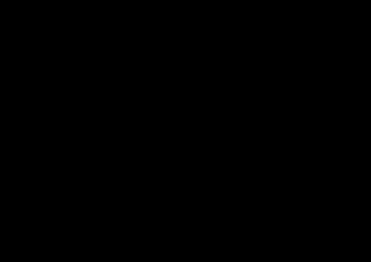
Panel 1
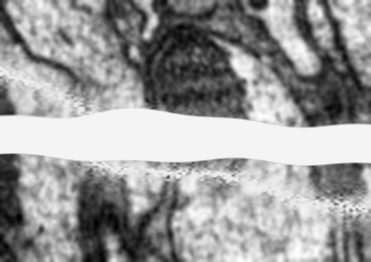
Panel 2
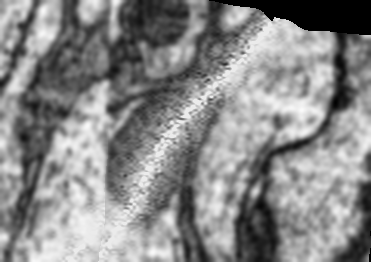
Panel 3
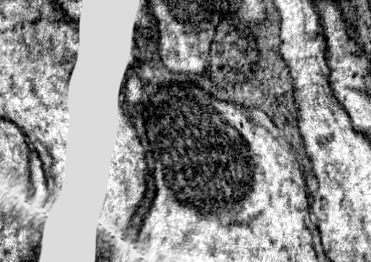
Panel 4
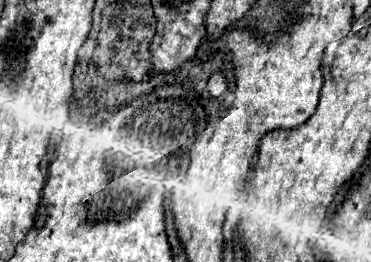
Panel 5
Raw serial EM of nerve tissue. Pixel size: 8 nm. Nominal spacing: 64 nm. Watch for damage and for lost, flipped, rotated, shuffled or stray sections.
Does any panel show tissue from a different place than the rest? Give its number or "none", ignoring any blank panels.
none

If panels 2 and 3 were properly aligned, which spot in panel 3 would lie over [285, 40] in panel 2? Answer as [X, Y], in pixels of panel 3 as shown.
[77, 48]

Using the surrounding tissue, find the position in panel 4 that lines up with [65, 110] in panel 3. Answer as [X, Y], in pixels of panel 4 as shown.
[279, 128]

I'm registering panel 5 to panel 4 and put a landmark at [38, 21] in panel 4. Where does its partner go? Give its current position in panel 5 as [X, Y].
[282, 7]

